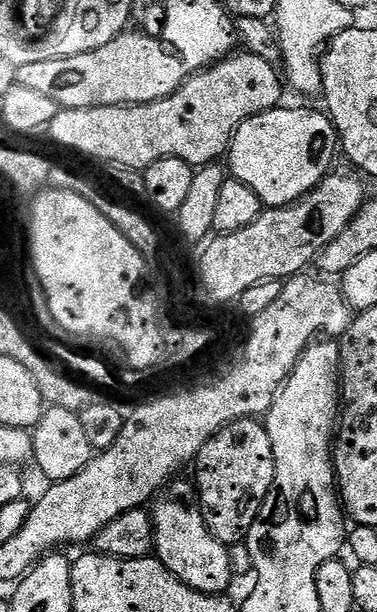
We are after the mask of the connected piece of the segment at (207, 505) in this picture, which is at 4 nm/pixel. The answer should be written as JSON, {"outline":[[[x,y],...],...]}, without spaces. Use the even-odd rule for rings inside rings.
{"outline":[[[256,418],[236,420],[232,424],[227,424],[218,435],[210,438],[210,442],[206,442],[206,446],[202,446],[202,450],[196,455],[194,467],[196,488],[200,491],[198,507],[204,516],[204,524],[212,531],[214,538],[218,538],[222,543],[229,546],[241,543],[247,537],[250,526],[254,526],[256,515],[260,513],[264,499],[274,482],[276,463],[267,427]]]}

